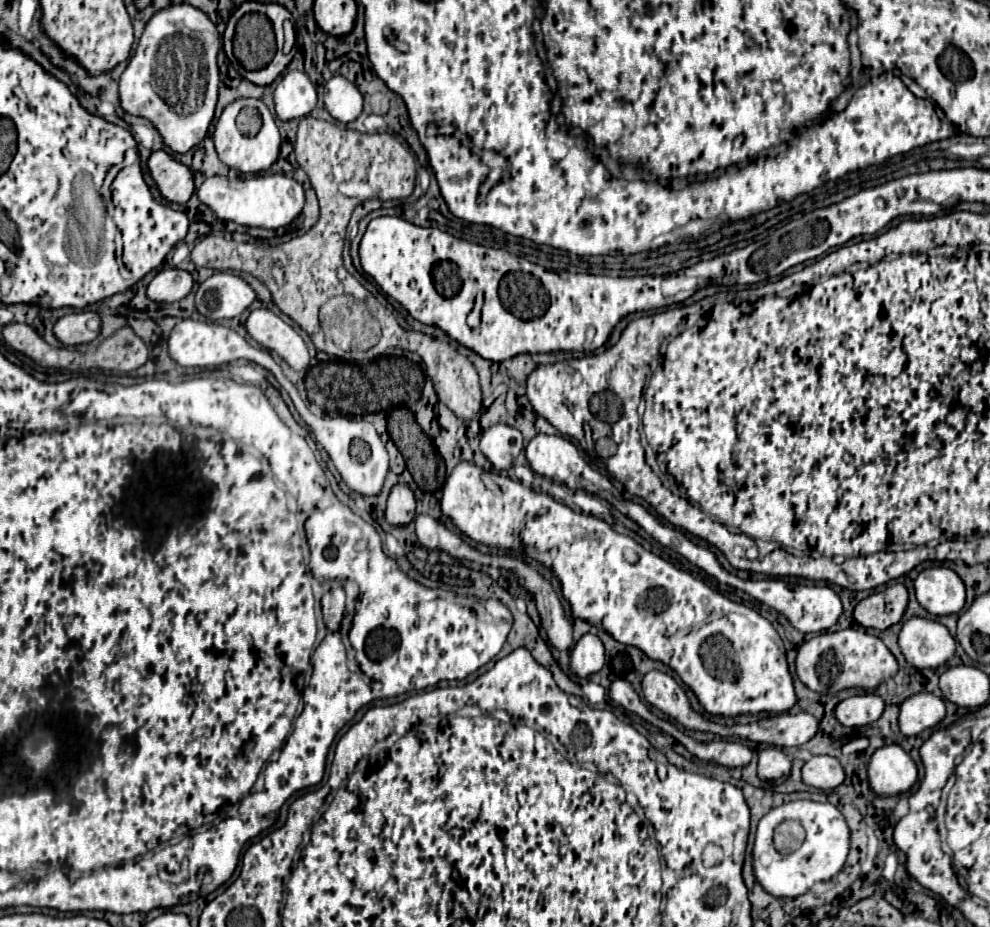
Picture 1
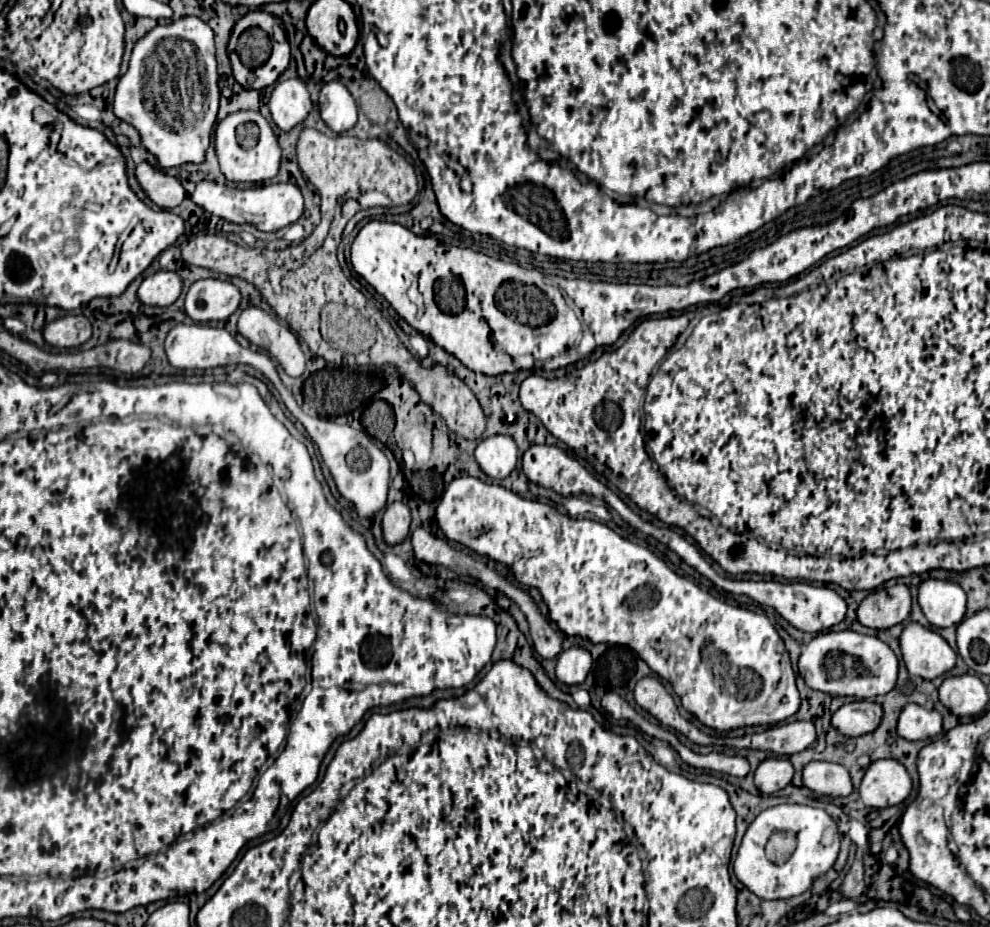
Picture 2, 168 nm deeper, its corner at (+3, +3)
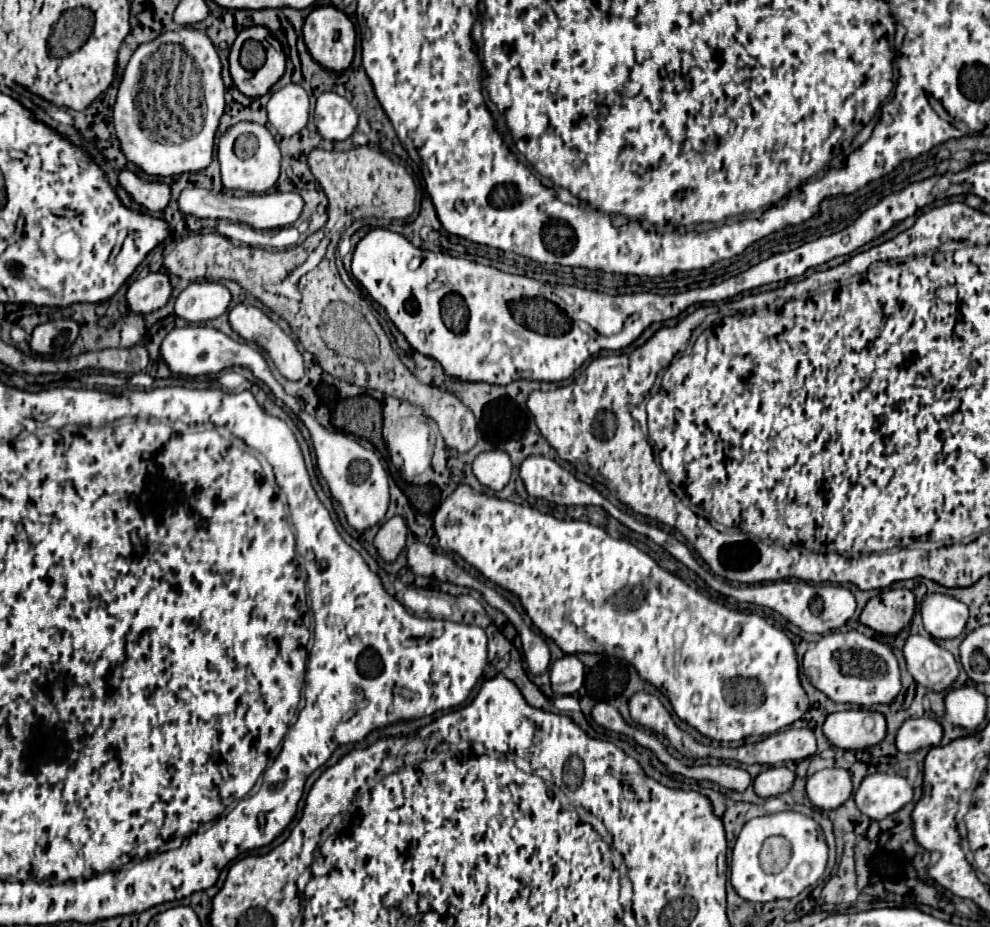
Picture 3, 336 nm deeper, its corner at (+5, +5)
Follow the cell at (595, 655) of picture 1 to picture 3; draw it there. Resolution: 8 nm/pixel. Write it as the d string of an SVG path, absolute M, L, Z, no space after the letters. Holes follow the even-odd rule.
M565 654L565 656L557 658L551 664L549 674L551 674L553 692L565 694L565 696L575 694L581 688L583 678L585 678L583 664L581 664L581 660L575 654Z

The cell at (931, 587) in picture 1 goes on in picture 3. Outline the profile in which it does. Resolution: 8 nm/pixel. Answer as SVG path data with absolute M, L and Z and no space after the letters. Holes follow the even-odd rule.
M933 592L923 598L921 616L925 630L933 638L955 638L963 632L969 610L961 600L949 594Z

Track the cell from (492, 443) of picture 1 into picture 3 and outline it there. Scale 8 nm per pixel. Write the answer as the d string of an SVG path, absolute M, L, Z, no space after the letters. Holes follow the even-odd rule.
M489 450L481 452L473 460L473 472L479 482L491 490L501 490L511 478L511 458L505 450Z

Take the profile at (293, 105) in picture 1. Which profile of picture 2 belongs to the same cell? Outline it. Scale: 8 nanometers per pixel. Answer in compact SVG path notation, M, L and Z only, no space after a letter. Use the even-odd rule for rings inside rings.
M299 78L279 82L269 100L271 118L281 132L289 132L293 126L301 124L311 112L311 106L309 92Z

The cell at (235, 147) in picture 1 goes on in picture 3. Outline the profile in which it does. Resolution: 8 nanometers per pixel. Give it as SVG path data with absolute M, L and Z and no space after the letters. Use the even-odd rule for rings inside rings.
M237 122L233 124L217 144L217 158L221 164L221 180L225 188L247 190L247 192L267 192L279 178L281 152L271 136L271 132L257 122Z

